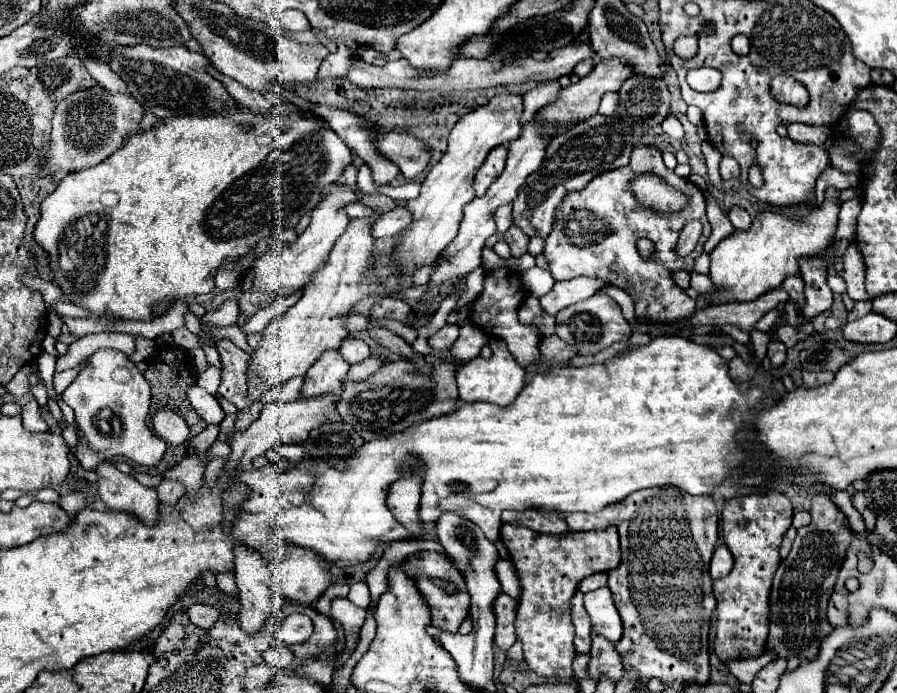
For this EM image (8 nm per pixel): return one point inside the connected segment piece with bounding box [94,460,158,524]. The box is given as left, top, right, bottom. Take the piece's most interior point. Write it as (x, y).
(118, 491)

